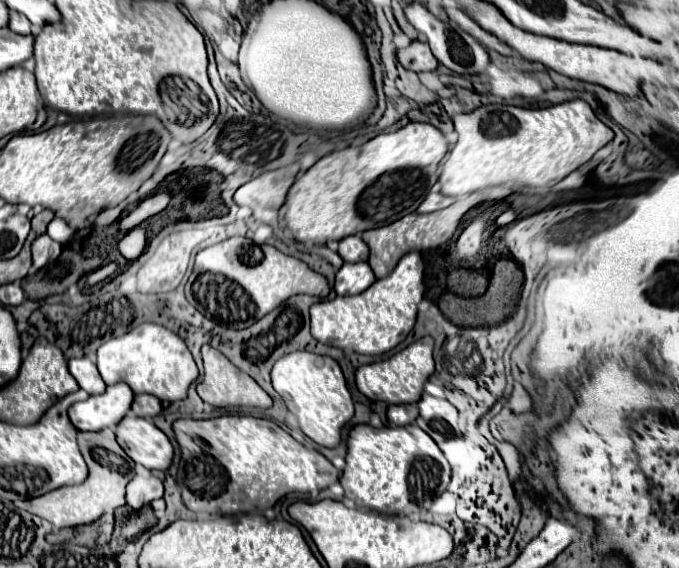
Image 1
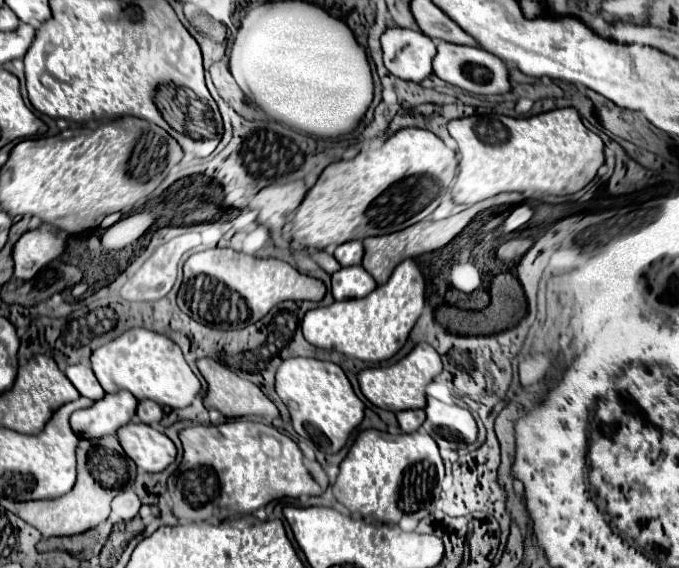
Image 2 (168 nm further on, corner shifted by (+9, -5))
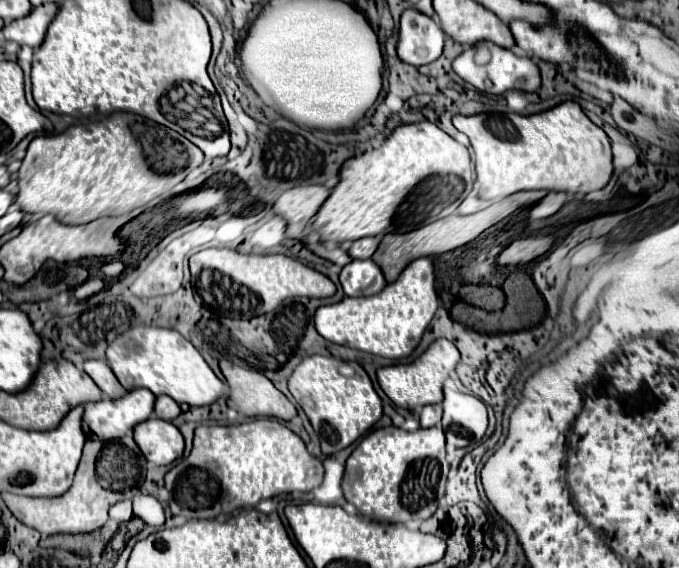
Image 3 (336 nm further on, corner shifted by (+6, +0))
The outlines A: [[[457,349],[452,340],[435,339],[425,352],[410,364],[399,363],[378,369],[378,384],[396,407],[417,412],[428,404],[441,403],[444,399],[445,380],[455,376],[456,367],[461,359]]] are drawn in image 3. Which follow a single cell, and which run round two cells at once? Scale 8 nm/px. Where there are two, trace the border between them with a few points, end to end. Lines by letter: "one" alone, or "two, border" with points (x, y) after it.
A: one

